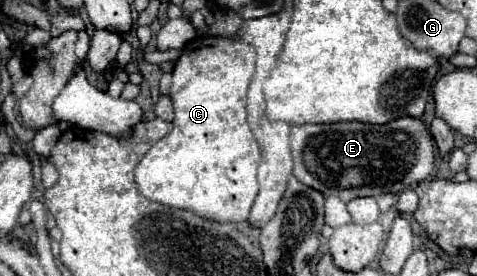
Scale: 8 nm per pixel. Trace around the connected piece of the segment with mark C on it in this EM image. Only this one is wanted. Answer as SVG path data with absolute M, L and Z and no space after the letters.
M198 37L182 49L172 73L174 129L150 147L136 167L140 193L168 207L190 209L214 221L246 221L258 195L258 143L246 121L246 93L256 51L226 37Z

